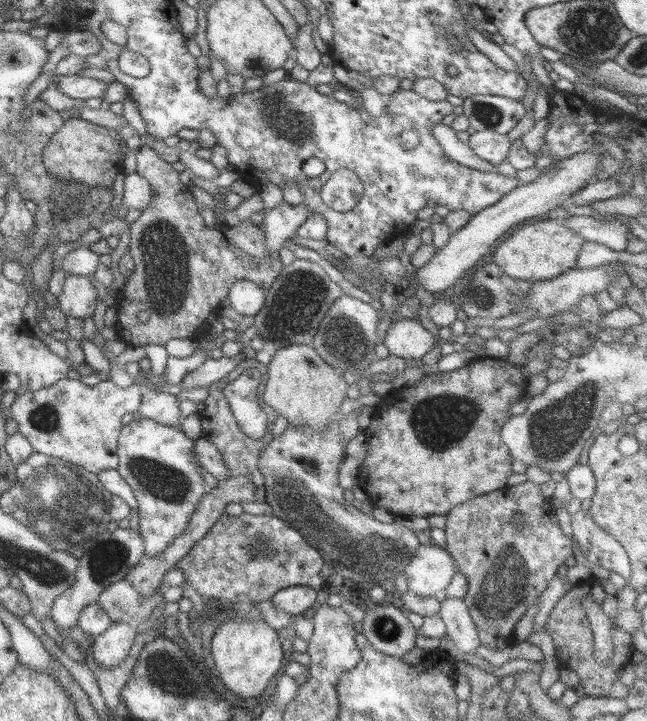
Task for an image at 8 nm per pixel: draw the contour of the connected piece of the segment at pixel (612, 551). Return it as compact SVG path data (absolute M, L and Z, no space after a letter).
M579 509L570 519L572 539L587 562L627 579L630 564L623 548L604 531L597 529L585 510Z

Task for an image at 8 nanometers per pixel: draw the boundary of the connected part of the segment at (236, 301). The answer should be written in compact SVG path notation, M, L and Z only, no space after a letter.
M237 280L229 287L226 299L231 309L238 315L255 316L264 302L264 291L256 284L245 280Z

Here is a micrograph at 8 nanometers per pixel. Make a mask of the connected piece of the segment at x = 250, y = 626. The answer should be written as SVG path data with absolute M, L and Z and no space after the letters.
M226 620L219 623L211 636L210 655L223 687L233 692L238 703L244 698L257 698L279 668L283 650L275 630L264 621Z

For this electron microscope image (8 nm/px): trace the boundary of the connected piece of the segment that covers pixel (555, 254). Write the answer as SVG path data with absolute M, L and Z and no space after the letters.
M563 217L545 219L525 224L506 237L495 248L491 260L501 269L504 276L513 280L535 283L556 278L558 274L571 269L583 242L583 238L575 231L563 225Z

